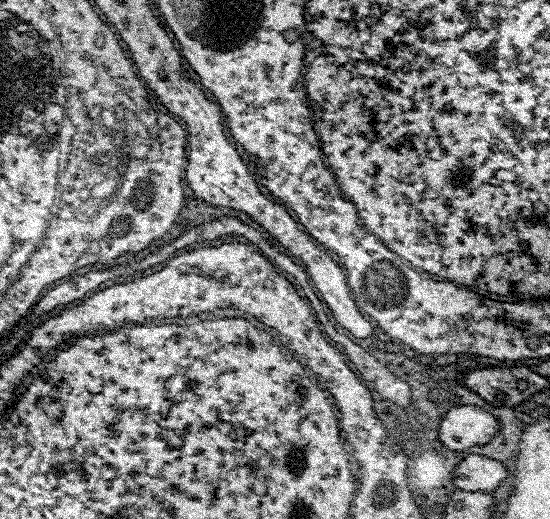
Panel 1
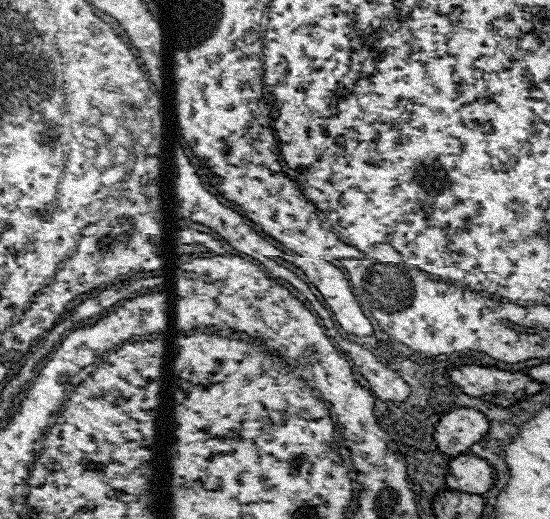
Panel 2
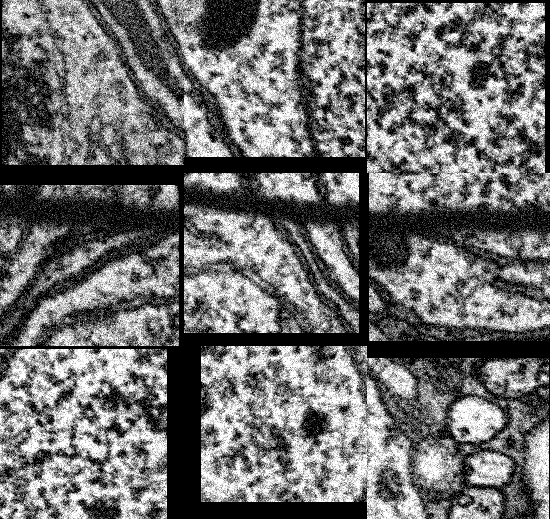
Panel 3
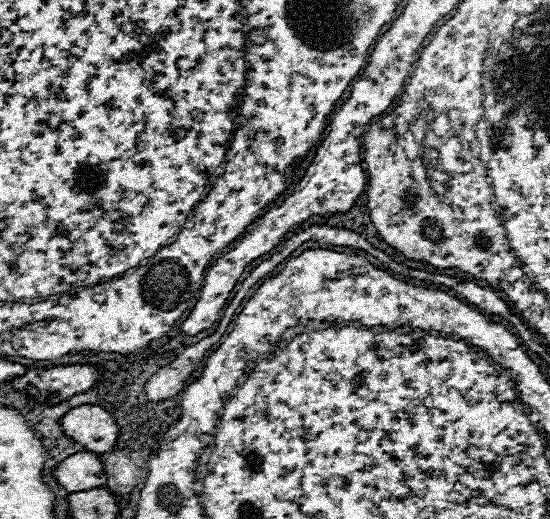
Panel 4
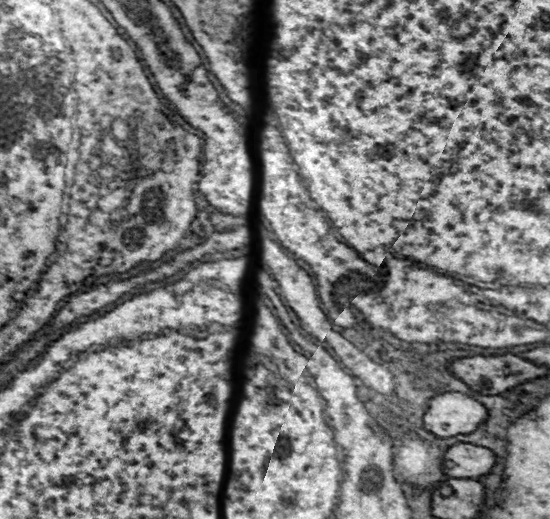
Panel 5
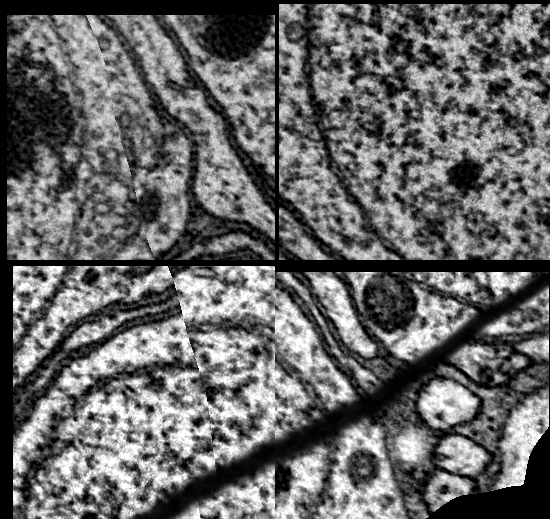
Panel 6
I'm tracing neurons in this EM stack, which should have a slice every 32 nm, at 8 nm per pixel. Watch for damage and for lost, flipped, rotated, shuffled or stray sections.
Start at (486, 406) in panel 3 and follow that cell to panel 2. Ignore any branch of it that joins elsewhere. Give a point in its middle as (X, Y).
(460, 430)

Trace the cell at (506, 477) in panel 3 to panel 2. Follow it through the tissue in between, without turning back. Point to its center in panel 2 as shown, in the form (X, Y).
(471, 474)

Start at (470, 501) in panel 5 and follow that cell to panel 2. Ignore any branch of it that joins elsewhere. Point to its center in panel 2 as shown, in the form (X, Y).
(459, 514)

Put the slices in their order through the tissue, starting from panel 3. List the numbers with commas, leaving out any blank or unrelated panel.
3, 5, 1, 6, 4, 2

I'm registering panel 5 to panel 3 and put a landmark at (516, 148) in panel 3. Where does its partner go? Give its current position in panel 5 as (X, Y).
(519, 108)

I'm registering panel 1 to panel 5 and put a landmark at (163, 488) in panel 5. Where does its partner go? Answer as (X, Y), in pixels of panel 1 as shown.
(153, 476)

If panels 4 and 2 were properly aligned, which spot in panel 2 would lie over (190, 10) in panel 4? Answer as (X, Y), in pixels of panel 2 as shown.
(322, 9)

